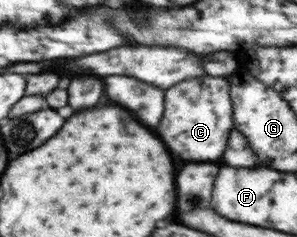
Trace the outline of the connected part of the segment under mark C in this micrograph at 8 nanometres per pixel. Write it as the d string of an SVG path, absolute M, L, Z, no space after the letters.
M195 77L189 81L179 81L177 85L173 85L173 89L165 91L165 99L163 99L163 117L157 125L157 135L161 137L161 141L165 141L165 145L169 145L169 151L175 153L177 157L185 159L185 161L213 161L219 159L221 153L225 151L225 143L229 129L231 129L231 103L229 101L229 91L227 91L227 82L225 78L219 77Z

